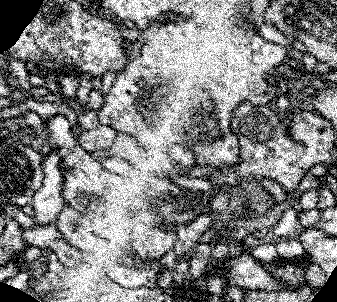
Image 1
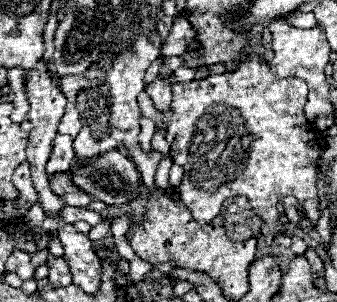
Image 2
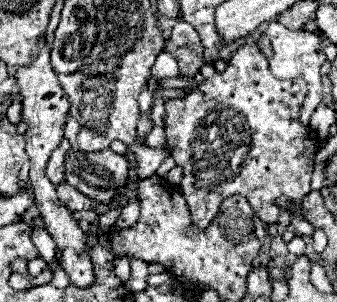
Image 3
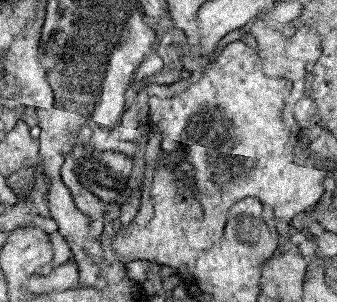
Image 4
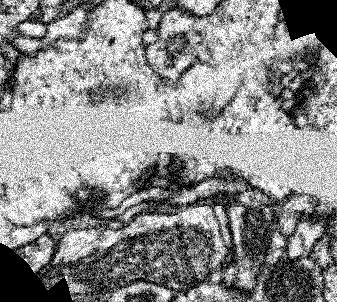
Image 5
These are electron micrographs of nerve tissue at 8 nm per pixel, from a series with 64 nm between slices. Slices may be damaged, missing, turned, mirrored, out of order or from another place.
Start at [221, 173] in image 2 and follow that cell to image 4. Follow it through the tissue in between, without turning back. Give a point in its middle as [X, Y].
[228, 132]

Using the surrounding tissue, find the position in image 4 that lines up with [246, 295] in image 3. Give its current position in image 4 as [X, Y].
[260, 298]

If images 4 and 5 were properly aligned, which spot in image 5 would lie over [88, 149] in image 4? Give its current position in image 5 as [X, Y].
[237, 253]

